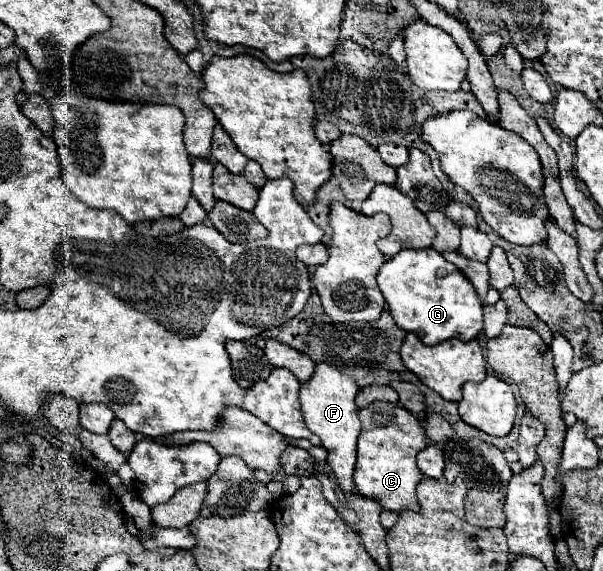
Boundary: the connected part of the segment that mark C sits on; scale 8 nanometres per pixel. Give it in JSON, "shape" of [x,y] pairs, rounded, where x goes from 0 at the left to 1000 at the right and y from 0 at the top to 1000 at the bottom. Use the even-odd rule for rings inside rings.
{"shape":[[[617,704],[597,718],[600,753],[594,764],[594,806],[587,823],[587,848],[594,865],[624,876],[637,893],[693,897],[690,848],[700,827],[690,816],[690,795],[706,781],[706,760],[697,739],[667,711],[647,704]]]}

